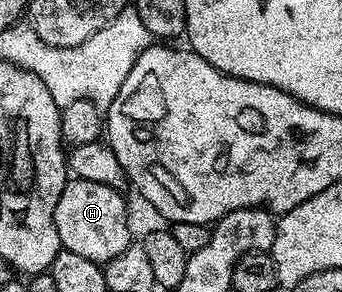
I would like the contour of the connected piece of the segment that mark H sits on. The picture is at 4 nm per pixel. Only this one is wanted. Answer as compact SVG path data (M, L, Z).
M71 178L64 193L60 193L60 201L56 201L54 214L62 250L80 253L80 257L88 257L88 261L99 265L120 257L120 253L124 253L124 249L128 249L132 242L130 219L126 216L126 197L123 192L108 185Z

